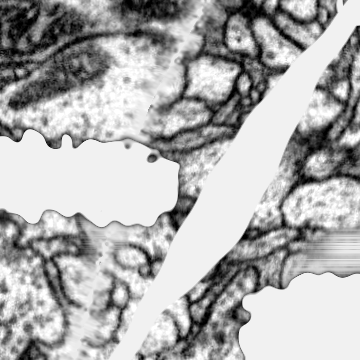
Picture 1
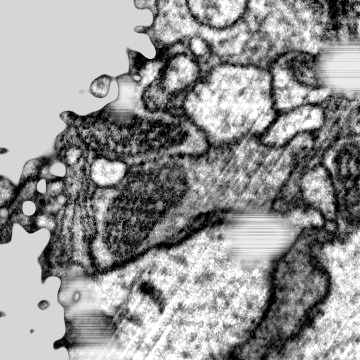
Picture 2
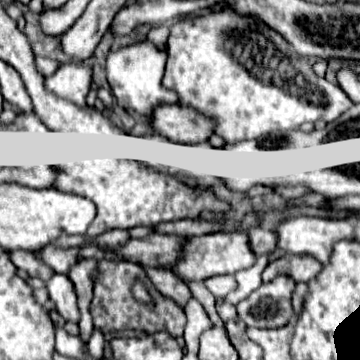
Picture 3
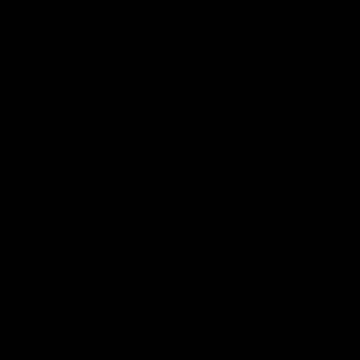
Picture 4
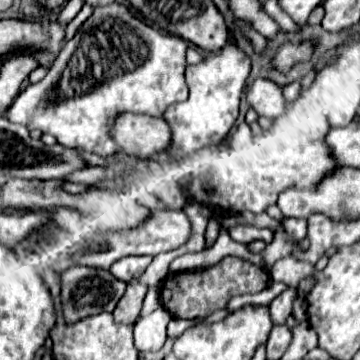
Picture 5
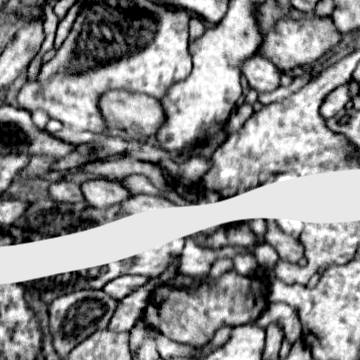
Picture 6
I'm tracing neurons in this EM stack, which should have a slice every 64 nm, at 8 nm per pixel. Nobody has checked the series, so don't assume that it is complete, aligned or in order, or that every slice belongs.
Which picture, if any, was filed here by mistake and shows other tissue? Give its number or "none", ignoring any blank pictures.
2

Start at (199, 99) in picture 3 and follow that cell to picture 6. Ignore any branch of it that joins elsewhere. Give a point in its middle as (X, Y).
(119, 40)

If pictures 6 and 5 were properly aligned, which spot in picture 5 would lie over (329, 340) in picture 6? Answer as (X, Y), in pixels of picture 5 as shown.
(334, 325)

